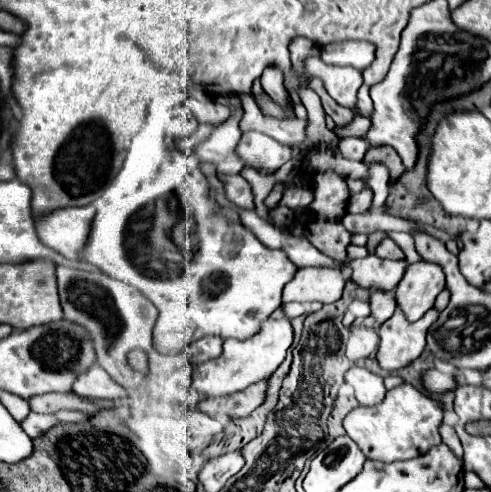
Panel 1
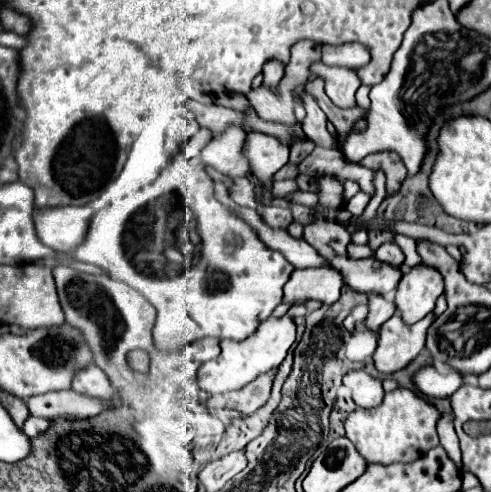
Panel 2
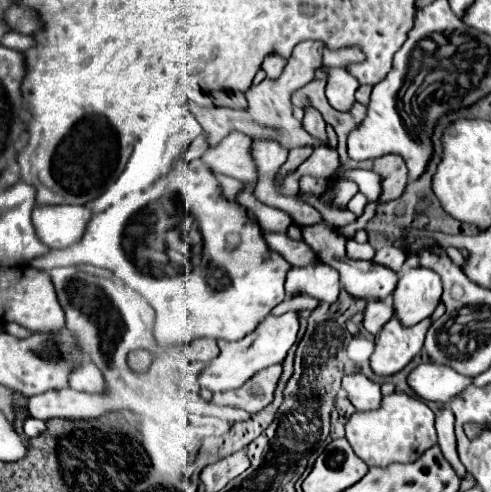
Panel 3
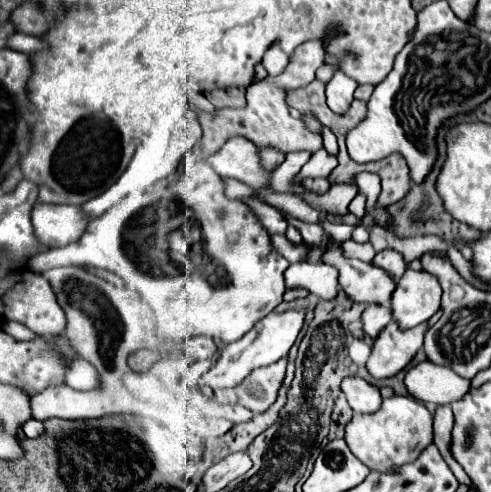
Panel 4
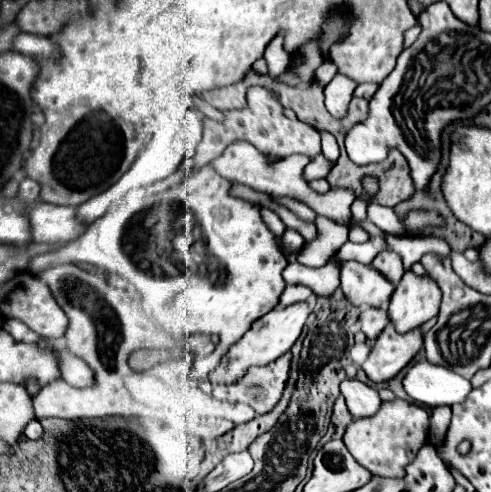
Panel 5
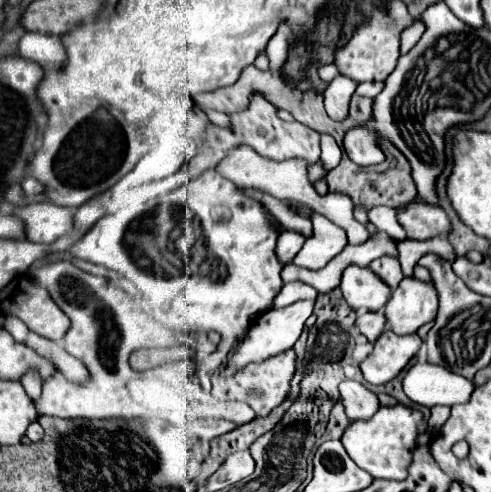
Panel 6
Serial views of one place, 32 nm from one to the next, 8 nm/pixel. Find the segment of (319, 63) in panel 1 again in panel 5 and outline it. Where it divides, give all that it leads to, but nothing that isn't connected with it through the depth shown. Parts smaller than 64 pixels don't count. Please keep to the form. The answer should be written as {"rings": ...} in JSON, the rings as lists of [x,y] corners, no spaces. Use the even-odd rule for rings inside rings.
{"rings":[[[340,72],[332,78],[332,82],[324,90],[326,108],[328,108],[328,112],[332,112],[332,116],[336,116],[336,118],[346,116],[354,88],[356,88],[356,82],[350,80],[348,76],[340,74]]]}

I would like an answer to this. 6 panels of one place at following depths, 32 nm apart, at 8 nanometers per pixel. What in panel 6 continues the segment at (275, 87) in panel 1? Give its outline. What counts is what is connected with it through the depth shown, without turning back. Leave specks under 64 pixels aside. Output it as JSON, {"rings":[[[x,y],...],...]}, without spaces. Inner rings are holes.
{"rings":[[[278,28],[276,36],[272,36],[272,40],[266,46],[266,56],[270,62],[270,72],[280,72],[288,60],[288,28]]]}

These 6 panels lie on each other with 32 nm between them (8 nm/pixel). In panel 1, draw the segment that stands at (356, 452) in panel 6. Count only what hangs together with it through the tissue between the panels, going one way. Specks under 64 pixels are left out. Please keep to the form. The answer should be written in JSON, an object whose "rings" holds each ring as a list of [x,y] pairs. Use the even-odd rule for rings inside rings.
{"rings":[[[400,384],[388,390],[388,396],[378,406],[358,406],[344,418],[346,434],[360,446],[366,458],[372,460],[408,460],[424,454],[428,448],[442,442],[440,426],[444,418],[444,404],[430,398],[412,384]]]}

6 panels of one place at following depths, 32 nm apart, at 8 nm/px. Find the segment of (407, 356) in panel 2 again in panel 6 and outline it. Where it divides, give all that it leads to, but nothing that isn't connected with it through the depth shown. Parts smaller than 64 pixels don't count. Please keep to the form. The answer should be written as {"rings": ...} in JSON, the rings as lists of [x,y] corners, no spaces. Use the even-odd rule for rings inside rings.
{"rings":[[[386,328],[376,340],[372,354],[360,364],[364,378],[370,384],[390,382],[410,362],[410,358],[416,356],[420,344],[422,340],[416,332],[398,336],[392,332],[392,328]]]}

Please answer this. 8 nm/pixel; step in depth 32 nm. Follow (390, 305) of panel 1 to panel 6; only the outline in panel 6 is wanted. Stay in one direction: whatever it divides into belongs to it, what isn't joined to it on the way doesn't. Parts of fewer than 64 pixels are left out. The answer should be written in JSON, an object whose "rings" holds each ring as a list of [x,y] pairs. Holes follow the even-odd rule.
{"rings":[[[358,312],[358,320],[356,324],[360,326],[360,332],[370,340],[374,342],[382,332],[384,332],[384,326],[386,326],[386,316],[384,312]]]}

